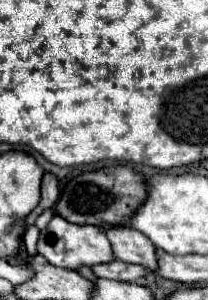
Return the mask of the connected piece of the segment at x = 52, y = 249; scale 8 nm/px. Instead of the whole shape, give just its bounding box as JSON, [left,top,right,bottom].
[37,216,115,270]

